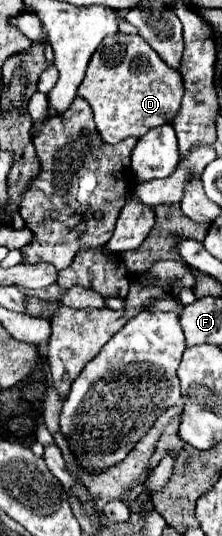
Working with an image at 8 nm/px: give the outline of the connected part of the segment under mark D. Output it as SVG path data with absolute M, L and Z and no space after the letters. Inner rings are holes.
M114 33L104 37L92 55L78 97L88 101L100 137L112 145L126 137L142 137L150 127L172 123L180 111L182 91L180 73L170 71L140 35Z

